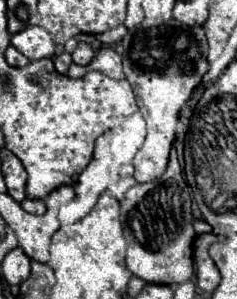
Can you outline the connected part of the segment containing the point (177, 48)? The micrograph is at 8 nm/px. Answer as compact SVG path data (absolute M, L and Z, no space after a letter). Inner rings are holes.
M169 20L167 24L141 24L129 30L121 44L123 70L135 90L137 106L147 122L147 138L133 160L135 180L147 182L159 178L165 172L171 142L179 128L179 114L209 68L207 42L201 26L187 26L179 24L177 20Z

